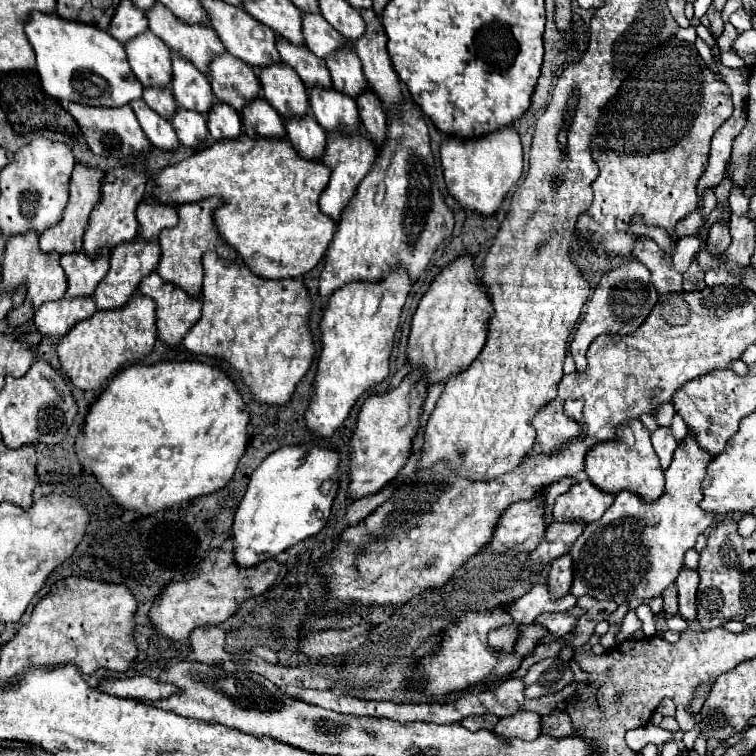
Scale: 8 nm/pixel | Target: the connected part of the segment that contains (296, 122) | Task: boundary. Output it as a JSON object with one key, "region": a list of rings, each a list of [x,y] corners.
{"region":[[[314,117],[306,119],[292,119],[286,121],[286,131],[292,147],[298,151],[300,157],[308,161],[320,161],[326,149],[326,131],[318,123],[314,123]]]}

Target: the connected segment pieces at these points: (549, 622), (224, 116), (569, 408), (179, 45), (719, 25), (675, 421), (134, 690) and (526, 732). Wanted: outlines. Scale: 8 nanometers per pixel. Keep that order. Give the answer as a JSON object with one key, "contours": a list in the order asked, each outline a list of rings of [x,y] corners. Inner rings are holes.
{"contours":[[[[572,607],[564,613],[542,613],[536,623],[544,625],[550,631],[550,639],[558,639],[570,631],[574,631],[574,623],[578,623],[578,615],[582,615],[582,607]]],[[[224,103],[214,105],[214,109],[208,113],[208,131],[216,141],[238,139],[242,135],[240,113]]],[[[566,401],[564,411],[566,411],[566,415],[570,415],[578,423],[582,423],[582,401]]],[[[156,3],[146,17],[150,21],[150,31],[158,35],[168,49],[178,51],[186,61],[194,63],[202,73],[208,73],[212,59],[226,51],[210,25],[180,23],[162,3]]],[[[708,9],[708,19],[710,19],[710,31],[712,31],[712,35],[718,39],[720,35],[722,35],[722,31],[724,31],[724,21],[722,21],[722,17],[720,17],[720,11],[716,11],[716,9]]],[[[675,413],[673,416],[670,428],[672,429],[672,434],[674,435],[674,438],[678,442],[682,441],[682,439],[684,439],[689,431],[683,419],[677,413]]],[[[136,675],[130,679],[102,679],[98,689],[108,695],[132,697],[138,701],[160,701],[176,693],[172,683],[162,683],[150,675]]],[[[518,711],[518,715],[500,719],[494,731],[504,737],[508,735],[508,737],[520,737],[524,741],[530,741],[542,733],[540,719],[542,717],[534,715],[534,711]]]]}

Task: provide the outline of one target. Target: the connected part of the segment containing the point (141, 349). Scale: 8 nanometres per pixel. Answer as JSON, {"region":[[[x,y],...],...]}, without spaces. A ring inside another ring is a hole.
{"region":[[[140,293],[130,299],[128,305],[116,311],[96,311],[90,319],[74,325],[74,329],[60,339],[58,357],[64,373],[74,387],[82,391],[98,391],[106,381],[126,365],[134,365],[150,355],[156,341],[156,305],[152,299]]]}

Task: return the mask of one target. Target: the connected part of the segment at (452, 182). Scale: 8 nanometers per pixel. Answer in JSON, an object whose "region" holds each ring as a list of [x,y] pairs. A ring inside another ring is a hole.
{"region":[[[506,127],[494,135],[482,139],[458,141],[444,139],[442,143],[442,169],[448,193],[462,205],[482,217],[490,217],[498,211],[508,191],[522,175],[522,145],[516,129]]]}

